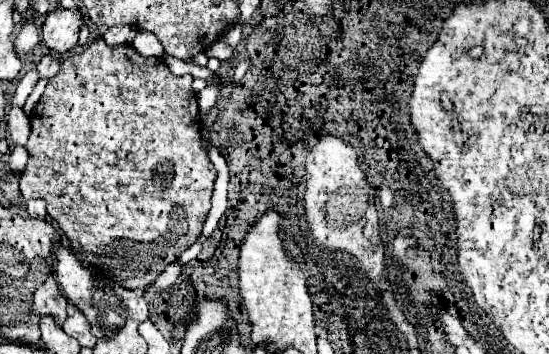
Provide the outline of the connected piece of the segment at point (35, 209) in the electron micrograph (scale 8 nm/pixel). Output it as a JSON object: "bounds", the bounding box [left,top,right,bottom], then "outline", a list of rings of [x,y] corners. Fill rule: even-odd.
{"bounds":[26,199,48,219],"outline":[[[32,199],[32,201],[28,201],[28,203],[26,203],[26,211],[28,211],[30,215],[34,215],[34,217],[48,219],[48,215],[46,215],[46,203],[44,203],[44,199]]]}

